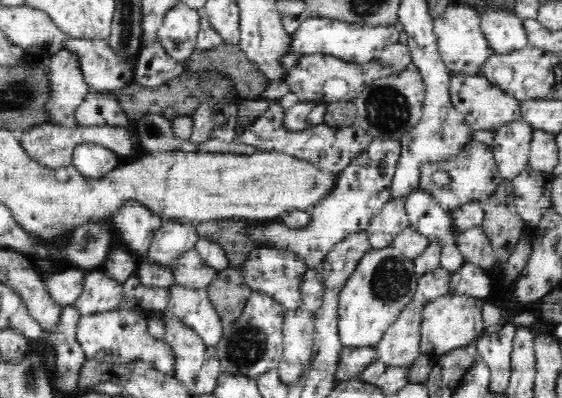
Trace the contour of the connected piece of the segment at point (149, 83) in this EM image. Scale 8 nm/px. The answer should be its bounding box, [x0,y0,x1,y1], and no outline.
[133,37,185,88]

